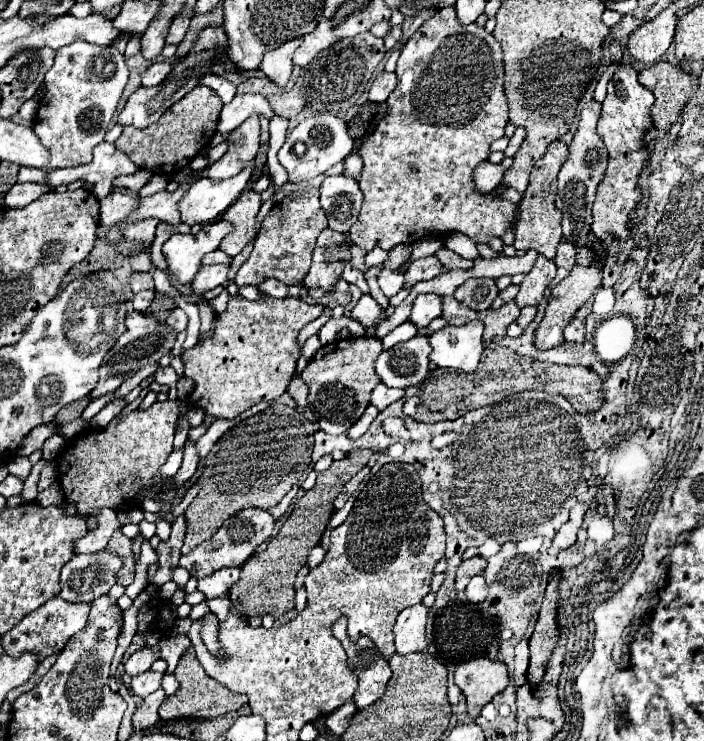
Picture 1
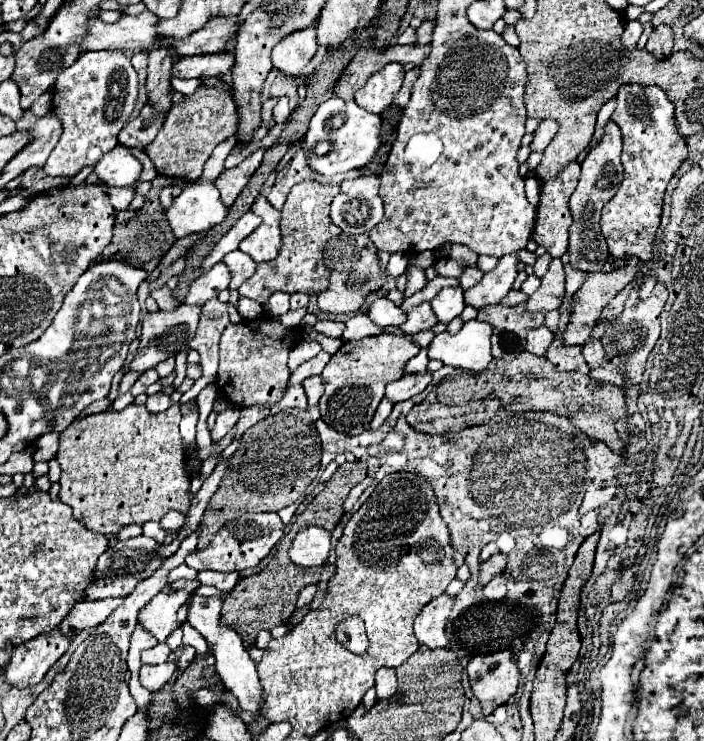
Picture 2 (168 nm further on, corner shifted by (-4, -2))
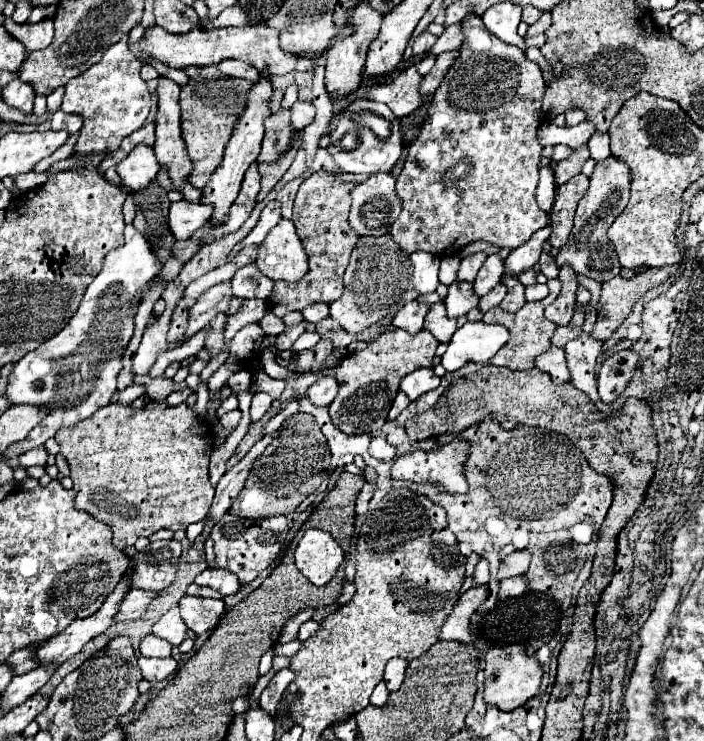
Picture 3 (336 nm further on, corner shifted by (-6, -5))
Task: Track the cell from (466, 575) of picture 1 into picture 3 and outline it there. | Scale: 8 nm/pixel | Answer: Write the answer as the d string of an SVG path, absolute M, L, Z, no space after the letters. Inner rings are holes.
M514 551L508 557L502 559L502 565L498 569L496 579L502 581L506 577L514 577L514 575L524 575L530 563L530 553L528 551Z

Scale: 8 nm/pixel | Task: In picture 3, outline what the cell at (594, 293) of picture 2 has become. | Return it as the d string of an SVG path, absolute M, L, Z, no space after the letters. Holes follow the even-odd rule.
M678 265L662 267L662 269L642 269L632 279L624 279L618 275L602 283L602 295L598 301L598 319L594 323L594 329L590 331L590 337L598 341L606 341L612 335L612 331L632 311L634 303L648 289L658 287L662 281L672 277L676 269Z

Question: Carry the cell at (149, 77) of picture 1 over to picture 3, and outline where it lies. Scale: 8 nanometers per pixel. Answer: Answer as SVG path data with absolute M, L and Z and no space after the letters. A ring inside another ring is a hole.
M220 61L218 69L226 75L226 77L240 77L246 81L258 81L258 69L254 69L252 65L244 63L244 61Z

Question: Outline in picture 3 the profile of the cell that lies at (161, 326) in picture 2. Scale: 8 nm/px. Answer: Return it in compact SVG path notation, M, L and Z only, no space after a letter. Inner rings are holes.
M220 283L220 285L214 285L212 289L208 289L208 291L190 307L188 327L186 327L184 341L190 339L192 335L196 335L208 321L212 321L212 319L216 317L216 313L228 311L228 301L230 301L230 297L232 297L230 283Z

